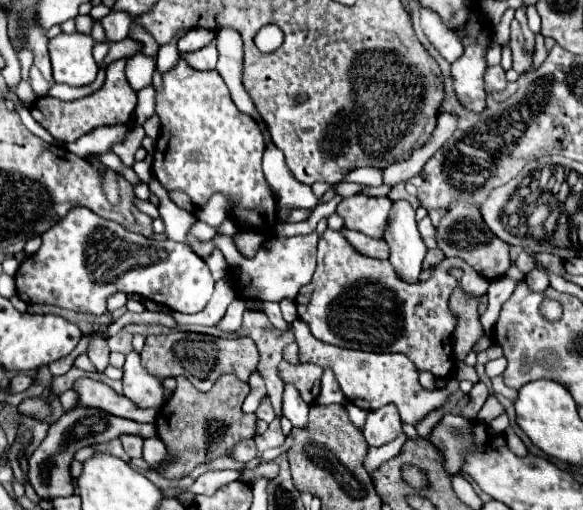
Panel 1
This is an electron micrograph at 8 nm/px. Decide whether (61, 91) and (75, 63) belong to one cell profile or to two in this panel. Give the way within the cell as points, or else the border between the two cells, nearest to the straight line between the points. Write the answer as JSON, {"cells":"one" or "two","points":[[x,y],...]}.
{"cells":"two","points":[[53,81],[62,84],[69,84],[70,86],[86,86],[86,84],[92,84],[92,82],[96,80],[99,69]]}

